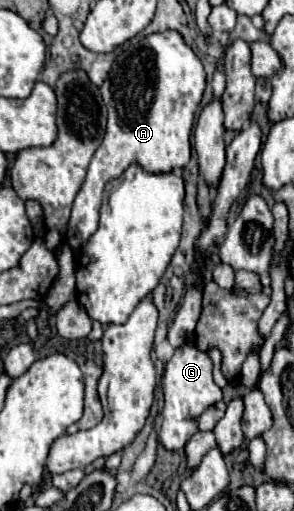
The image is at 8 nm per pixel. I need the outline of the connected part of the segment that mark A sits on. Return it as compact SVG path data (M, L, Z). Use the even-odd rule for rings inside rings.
M164 31L158 35L138 37L138 39L132 39L128 45L124 45L124 49L118 53L112 65L108 79L100 87L102 101L108 109L108 127L106 127L102 145L96 149L88 165L88 175L84 179L84 185L72 203L72 215L70 215L68 233L66 233L72 245L76 245L74 241L78 239L84 247L90 235L94 235L94 231L98 229L98 211L102 203L104 185L112 179L118 179L132 163L138 163L148 173L170 173L174 169L186 167L186 163L190 161L190 133L194 125L194 115L200 105L204 87L206 87L206 73L202 69L202 63L190 51L190 47L182 43L182 37L176 31Z

